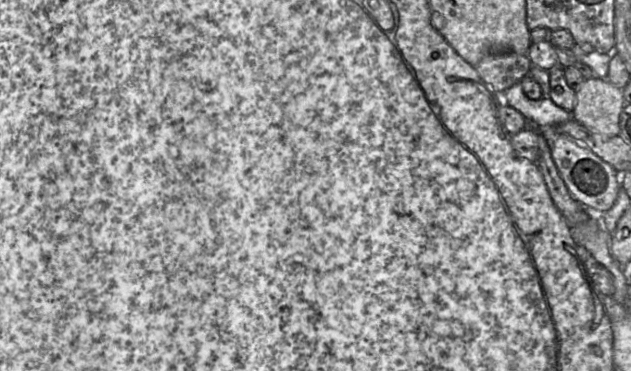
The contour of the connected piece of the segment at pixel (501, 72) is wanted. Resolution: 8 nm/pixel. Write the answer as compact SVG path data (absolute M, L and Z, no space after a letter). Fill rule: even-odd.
M505 52L484 57L475 67L482 82L495 93L521 82L531 68L527 54Z

